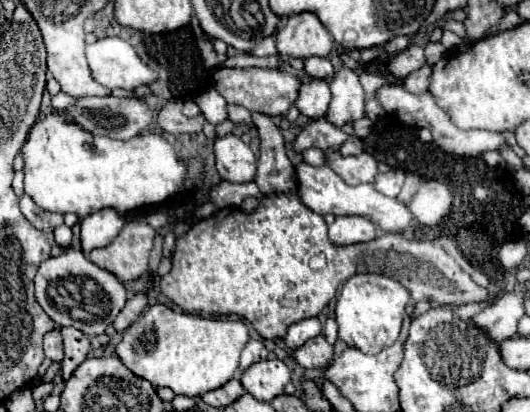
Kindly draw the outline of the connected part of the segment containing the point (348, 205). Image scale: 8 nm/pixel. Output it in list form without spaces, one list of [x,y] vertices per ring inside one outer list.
[[[303,162],[297,166],[297,182],[299,182],[301,202],[321,216],[325,216],[325,214],[333,214],[333,216],[357,214],[357,216],[369,218],[383,232],[405,232],[415,222],[411,210],[397,198],[379,194],[373,184],[349,186],[329,166],[311,166],[311,164]]]

